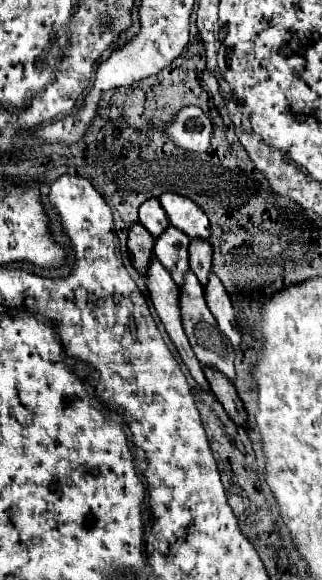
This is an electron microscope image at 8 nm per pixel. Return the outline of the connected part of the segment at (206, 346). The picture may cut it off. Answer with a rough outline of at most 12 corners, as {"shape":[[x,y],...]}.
{"shape":[[193,272],[181,288],[183,328],[201,366],[235,380],[235,350]]}

